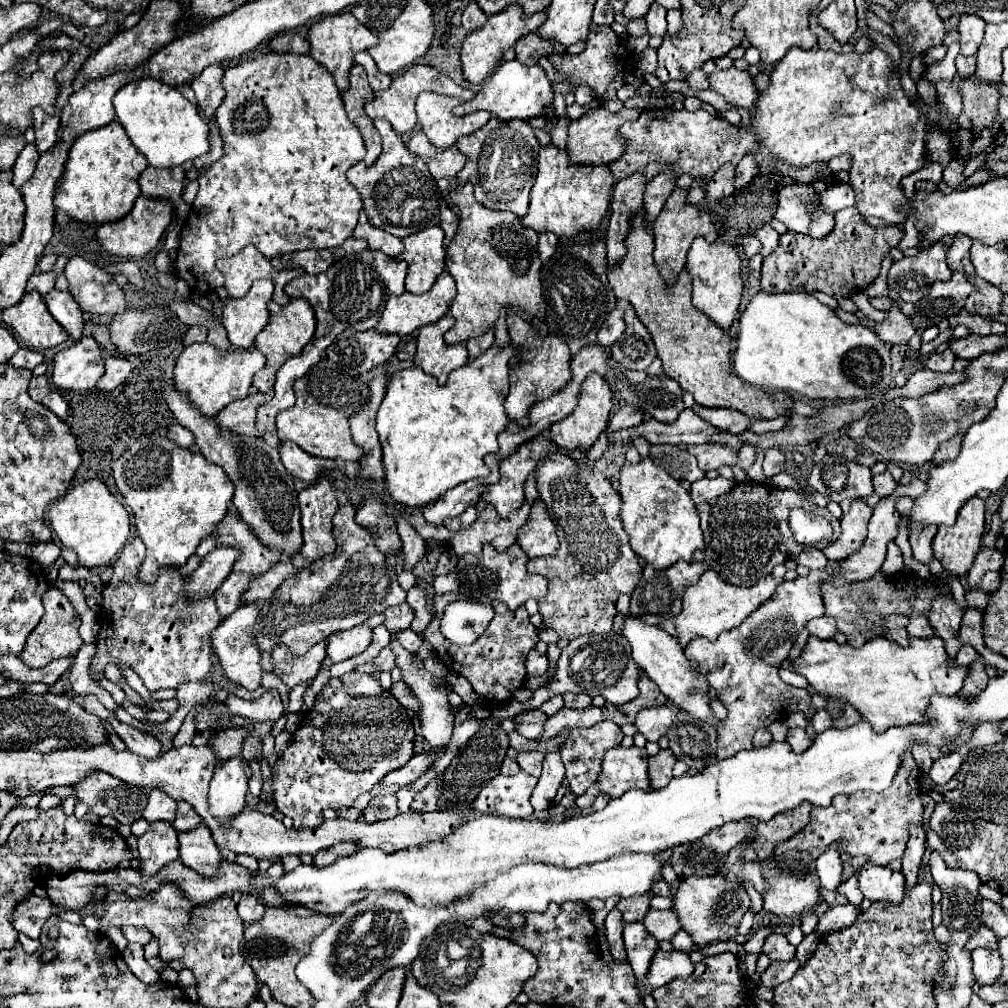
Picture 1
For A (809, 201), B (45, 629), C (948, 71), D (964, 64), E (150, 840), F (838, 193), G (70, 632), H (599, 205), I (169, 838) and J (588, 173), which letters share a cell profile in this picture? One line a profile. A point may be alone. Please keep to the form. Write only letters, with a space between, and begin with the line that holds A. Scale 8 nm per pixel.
A
B G
C
D
E I
F
H J

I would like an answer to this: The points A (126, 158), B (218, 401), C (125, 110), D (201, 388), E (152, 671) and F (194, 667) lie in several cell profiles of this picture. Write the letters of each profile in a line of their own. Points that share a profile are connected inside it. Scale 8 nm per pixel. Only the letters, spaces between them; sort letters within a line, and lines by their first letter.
A
B D
C
E F

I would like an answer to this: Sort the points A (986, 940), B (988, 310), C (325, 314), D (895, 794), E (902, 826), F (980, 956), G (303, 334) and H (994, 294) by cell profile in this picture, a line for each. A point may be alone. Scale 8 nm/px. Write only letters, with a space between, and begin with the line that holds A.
A
B H
C
D E
F
G

